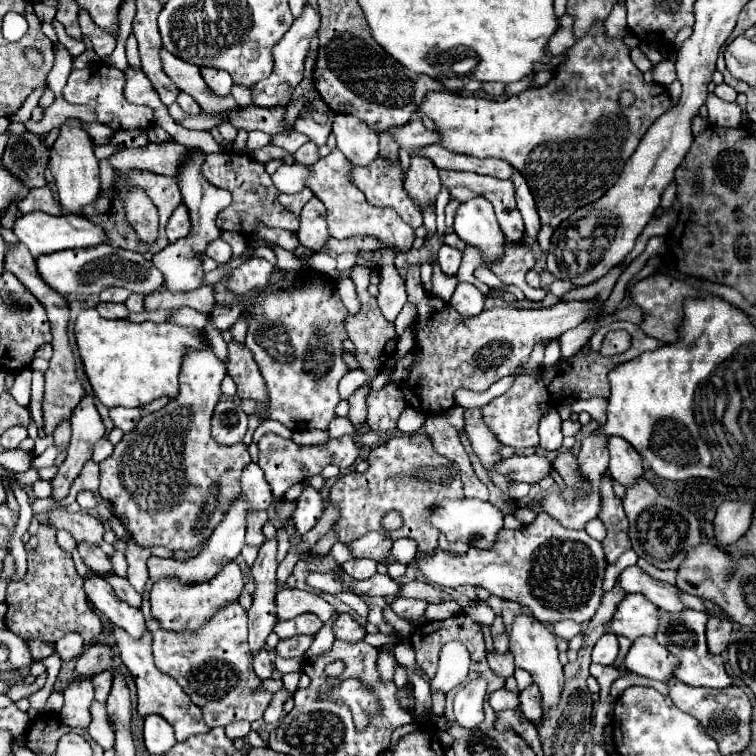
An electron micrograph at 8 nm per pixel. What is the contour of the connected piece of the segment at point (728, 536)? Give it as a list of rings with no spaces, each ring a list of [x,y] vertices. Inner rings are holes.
[[[725,502],[717,508],[713,520],[713,530],[715,530],[713,538],[721,550],[727,550],[727,546],[731,546],[747,532],[751,524],[751,514],[753,506],[745,502]]]

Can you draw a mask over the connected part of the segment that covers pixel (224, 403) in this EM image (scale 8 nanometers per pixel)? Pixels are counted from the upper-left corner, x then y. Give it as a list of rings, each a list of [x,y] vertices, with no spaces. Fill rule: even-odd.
[[[221,400],[211,418],[211,436],[217,444],[239,444],[247,432],[247,414],[231,400]]]

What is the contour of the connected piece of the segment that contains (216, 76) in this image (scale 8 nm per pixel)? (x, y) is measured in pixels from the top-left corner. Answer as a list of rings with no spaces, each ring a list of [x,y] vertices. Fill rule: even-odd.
[[[201,68],[201,76],[207,82],[207,86],[211,88],[211,92],[215,92],[217,96],[227,96],[231,92],[231,76],[225,70],[217,70],[217,68]]]

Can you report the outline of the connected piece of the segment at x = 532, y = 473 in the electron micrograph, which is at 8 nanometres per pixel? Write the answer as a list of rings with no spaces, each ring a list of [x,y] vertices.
[[[531,454],[531,456],[511,456],[511,458],[503,458],[503,464],[499,464],[499,472],[507,472],[507,476],[511,476],[511,480],[517,482],[539,482],[541,478],[545,478],[551,472],[551,462],[543,456]]]

